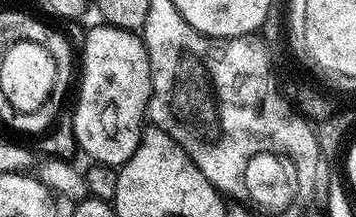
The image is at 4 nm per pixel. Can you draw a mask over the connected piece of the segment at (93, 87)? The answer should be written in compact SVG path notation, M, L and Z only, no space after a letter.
M97 23L85 37L85 65L83 61L79 69L79 89L80 85L81 94L77 97L77 110L73 113L72 140L90 157L90 162L114 167L124 165L131 155L135 155L135 147L139 147L153 94L151 63L144 40L134 30Z

